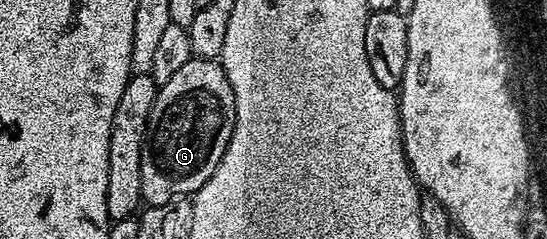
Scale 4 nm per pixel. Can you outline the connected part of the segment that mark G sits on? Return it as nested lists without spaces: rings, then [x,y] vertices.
[[[194,57],[157,90],[143,151],[143,195],[146,206],[192,195],[211,179],[235,127],[235,91],[216,60]]]

